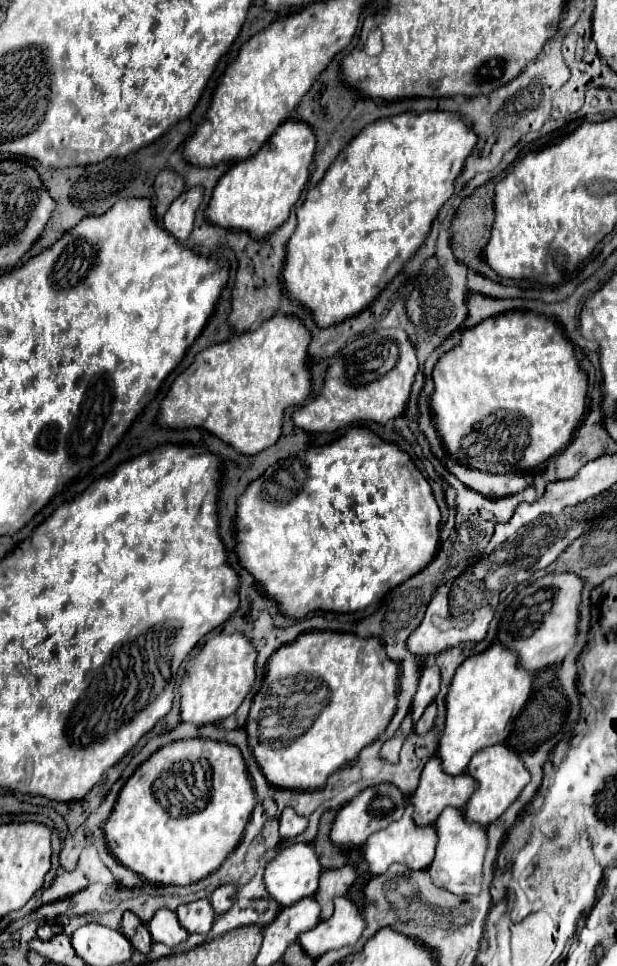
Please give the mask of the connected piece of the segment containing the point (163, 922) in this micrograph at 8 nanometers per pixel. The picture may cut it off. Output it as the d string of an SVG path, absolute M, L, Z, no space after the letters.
M159 909L147 923L147 929L151 933L153 943L163 943L167 947L179 945L189 937L189 933L185 933L185 929L179 925L177 915L169 909Z

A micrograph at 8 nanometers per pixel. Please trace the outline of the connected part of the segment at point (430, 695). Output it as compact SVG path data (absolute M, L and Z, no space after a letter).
M437 665L433 667L425 667L421 671L421 679L419 679L419 689L413 697L413 705L411 705L411 717L413 717L413 725L417 723L417 719L423 715L425 707L429 703L435 701L437 693L439 693L439 673L437 673Z

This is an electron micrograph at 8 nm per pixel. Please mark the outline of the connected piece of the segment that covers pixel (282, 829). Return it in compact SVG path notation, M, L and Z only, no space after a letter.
M291 807L283 809L281 819L279 819L279 835L281 835L281 839L297 837L297 835L303 833L305 829L307 829L307 819L299 817Z

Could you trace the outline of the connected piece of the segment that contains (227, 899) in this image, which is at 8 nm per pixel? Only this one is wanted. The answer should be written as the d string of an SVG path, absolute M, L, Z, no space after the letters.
M223 885L223 887L219 887L219 889L215 889L215 891L211 893L209 903L211 903L215 915L223 915L223 913L227 913L227 911L231 909L235 891L237 891L237 889L235 889L233 885Z

